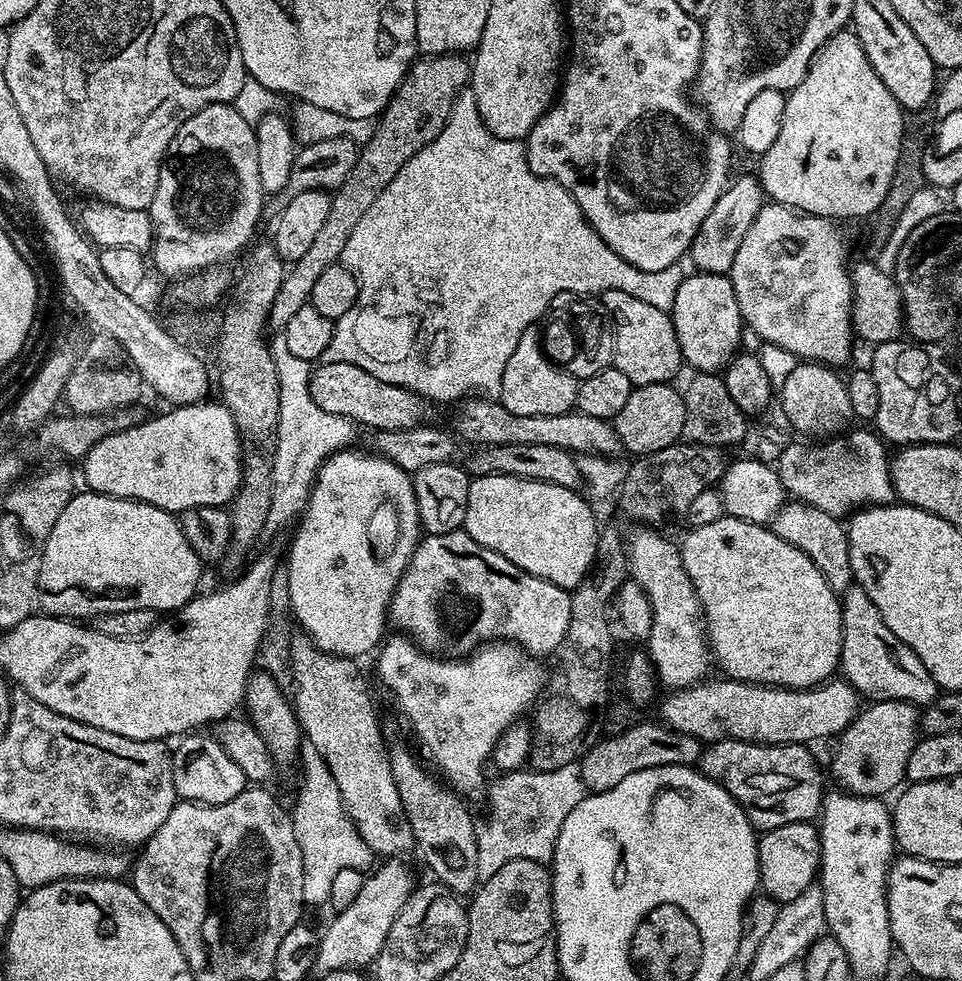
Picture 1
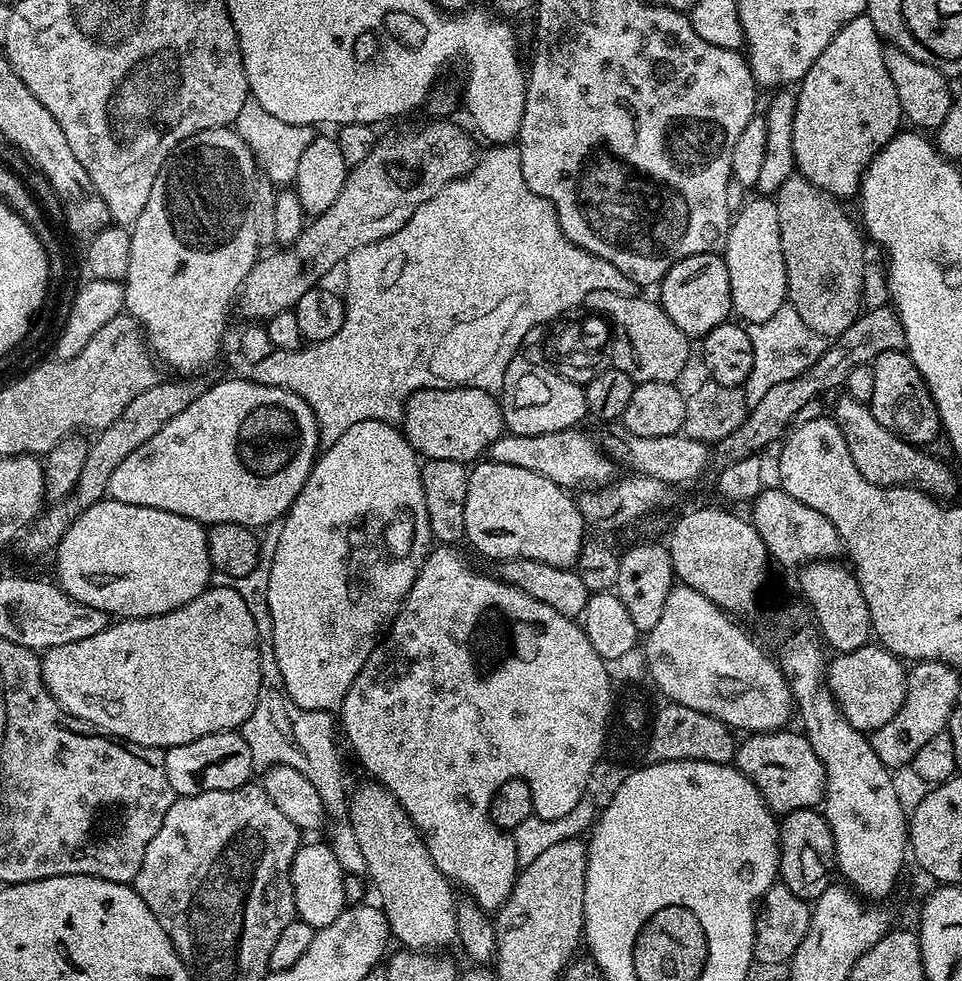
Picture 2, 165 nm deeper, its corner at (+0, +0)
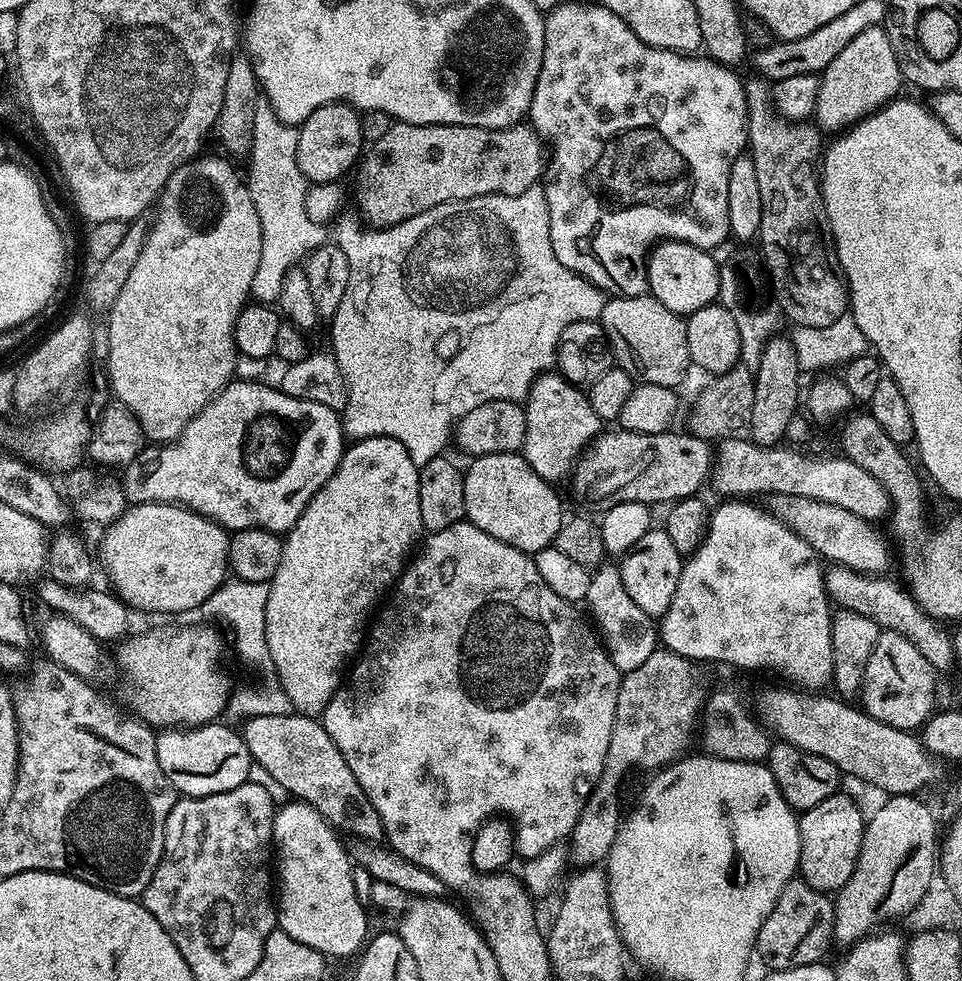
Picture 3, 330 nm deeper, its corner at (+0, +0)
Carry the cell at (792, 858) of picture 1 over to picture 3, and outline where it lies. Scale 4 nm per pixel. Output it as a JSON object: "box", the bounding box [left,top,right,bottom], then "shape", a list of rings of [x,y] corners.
{"box":[798,790,866,894],"shape":[[[841,790],[834,793],[830,798],[825,798],[823,802],[818,802],[818,806],[810,806],[799,813],[800,822],[800,866],[798,869],[799,879],[805,880],[814,890],[835,894],[840,891],[846,882],[850,882],[850,874],[854,874],[858,854],[862,846],[864,837],[864,825],[866,823],[865,813],[860,813],[860,808]]]}

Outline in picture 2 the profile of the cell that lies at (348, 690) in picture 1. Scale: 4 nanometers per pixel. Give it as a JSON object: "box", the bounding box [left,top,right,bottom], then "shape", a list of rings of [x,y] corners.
{"box":[347,782,457,952],"shape":[[[367,782],[356,793],[352,792],[347,801],[348,821],[350,831],[358,840],[359,849],[366,858],[368,867],[367,879],[371,887],[380,891],[379,907],[383,909],[388,920],[388,930],[393,937],[401,940],[405,949],[422,952],[425,950],[444,950],[448,943],[455,941],[456,937],[456,906],[457,897],[452,897],[453,885],[441,875],[438,866],[428,853],[424,845],[424,838],[414,826],[414,822],[406,814],[406,810],[394,798],[390,789],[379,782]]]}

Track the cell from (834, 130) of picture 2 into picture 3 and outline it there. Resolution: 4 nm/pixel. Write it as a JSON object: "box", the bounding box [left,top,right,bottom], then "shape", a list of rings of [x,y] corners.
{"box":[814,27,902,134],"shape":[[[883,27],[862,30],[854,42],[850,42],[824,72],[819,73],[820,89],[814,120],[821,129],[829,128],[832,134],[847,130],[859,120],[865,120],[885,104],[897,99],[896,92],[902,85],[898,58]]]}

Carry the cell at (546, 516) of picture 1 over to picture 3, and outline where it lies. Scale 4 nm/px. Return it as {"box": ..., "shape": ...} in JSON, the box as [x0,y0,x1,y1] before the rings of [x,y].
{"box":[464,452,566,554],"shape":[[[514,452],[478,456],[464,472],[466,510],[469,524],[486,530],[494,538],[514,546],[520,552],[535,554],[555,541],[566,519],[560,496],[553,485]]]}

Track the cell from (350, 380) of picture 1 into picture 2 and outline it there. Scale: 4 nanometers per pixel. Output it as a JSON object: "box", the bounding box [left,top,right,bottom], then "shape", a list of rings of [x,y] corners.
{"box":[402,386,506,465],"shape":[[[433,386],[405,400],[402,431],[410,447],[424,460],[456,460],[467,465],[468,460],[479,461],[506,429],[500,401],[493,393],[481,388]]]}

